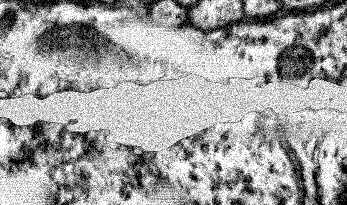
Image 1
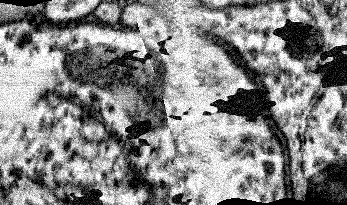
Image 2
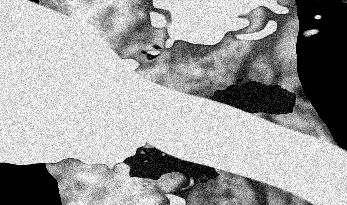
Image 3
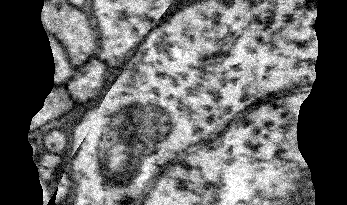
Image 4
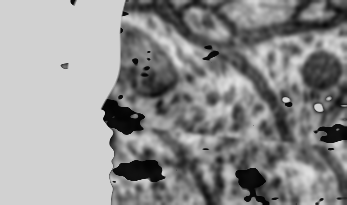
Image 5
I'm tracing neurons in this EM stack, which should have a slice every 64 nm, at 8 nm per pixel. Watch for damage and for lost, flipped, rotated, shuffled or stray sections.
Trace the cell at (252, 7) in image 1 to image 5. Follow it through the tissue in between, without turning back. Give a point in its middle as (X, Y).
(316, 13)

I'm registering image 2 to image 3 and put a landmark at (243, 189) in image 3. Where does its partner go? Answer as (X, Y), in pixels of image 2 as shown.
(263, 15)

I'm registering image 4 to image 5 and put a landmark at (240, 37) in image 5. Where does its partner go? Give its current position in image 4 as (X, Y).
(100, 47)

